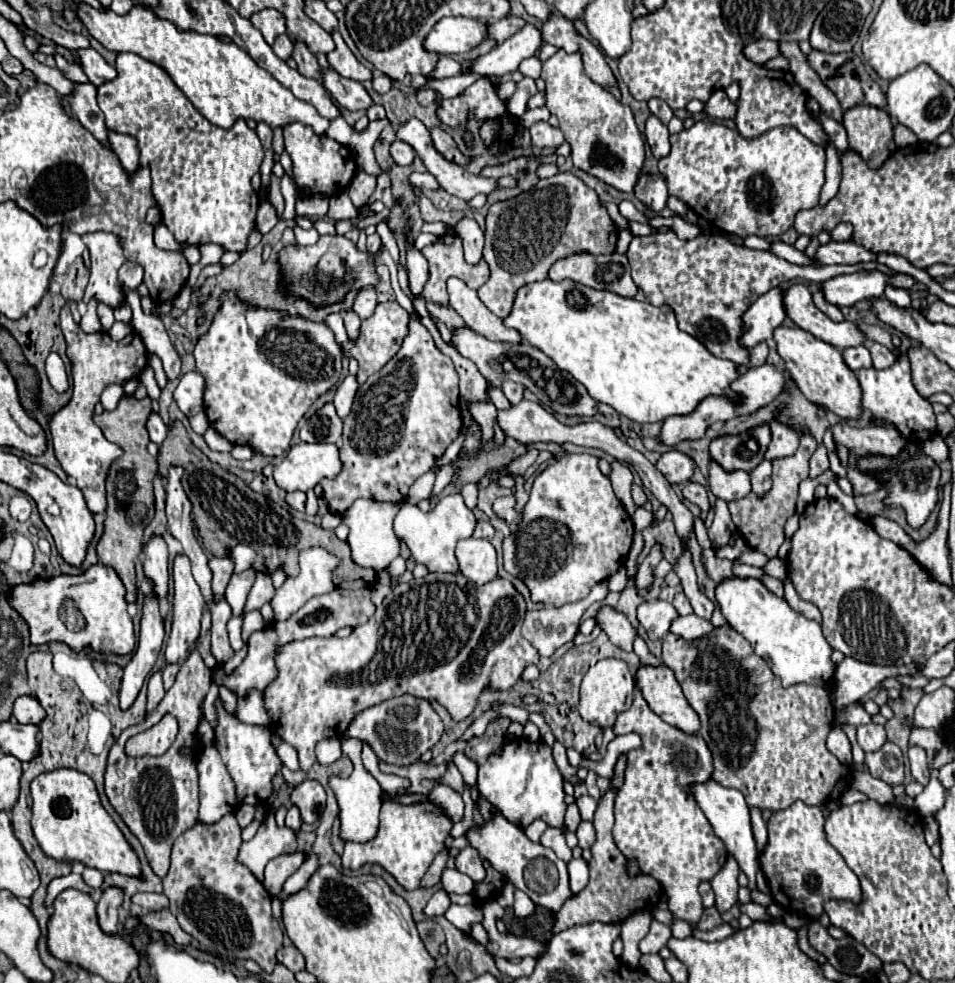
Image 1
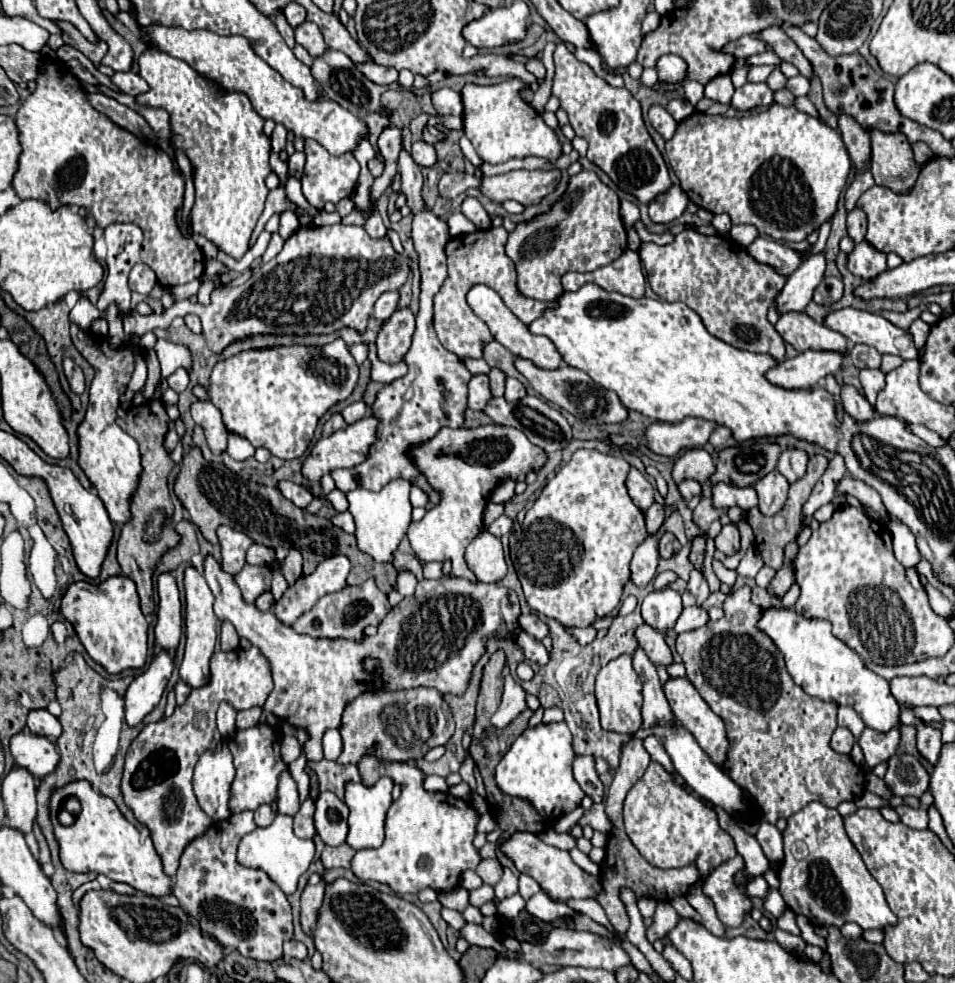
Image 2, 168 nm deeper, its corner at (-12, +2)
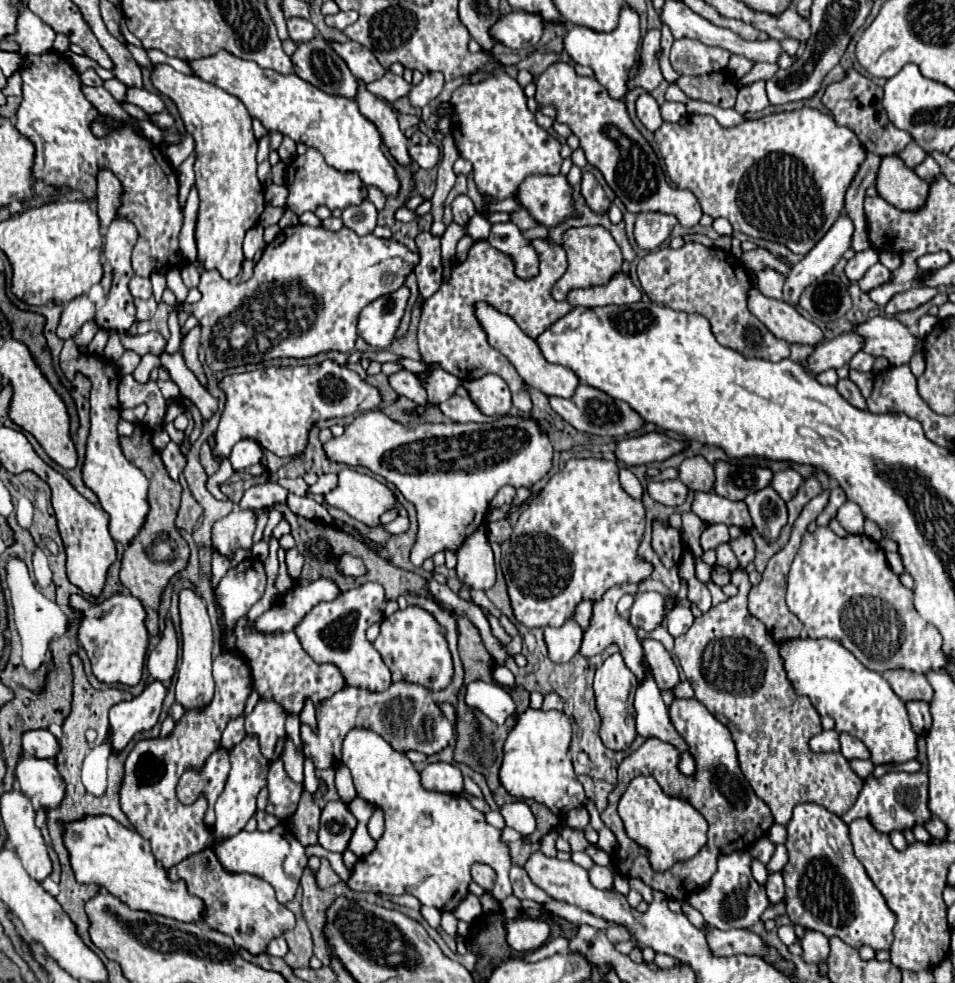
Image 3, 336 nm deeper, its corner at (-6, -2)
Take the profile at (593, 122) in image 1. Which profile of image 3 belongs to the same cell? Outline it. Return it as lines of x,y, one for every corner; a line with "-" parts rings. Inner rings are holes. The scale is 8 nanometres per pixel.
566,62
550,64
540,74
536,84
536,102
552,104
556,108
556,120
570,126
572,134
578,136
588,164
602,172
604,180
622,200
628,212
664,212
674,214
686,228
698,224
702,210
696,196
692,196
688,190
676,190
666,182
654,150
636,130
622,100
610,98
608,90
596,78
578,76
574,66

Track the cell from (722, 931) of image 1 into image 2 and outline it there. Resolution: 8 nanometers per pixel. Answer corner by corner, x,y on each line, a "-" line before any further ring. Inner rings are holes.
658,902
656,914
654,914
654,924
646,932
646,940
652,944
654,940
664,938
668,934
668,930
672,930
680,918
681,916
670,903

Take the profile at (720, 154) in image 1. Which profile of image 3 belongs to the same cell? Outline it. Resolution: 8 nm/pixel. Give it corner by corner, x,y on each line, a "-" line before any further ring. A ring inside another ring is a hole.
798,108
798,110
792,110
792,112
776,112
776,114
768,114
768,116
762,116
758,120
744,120
742,124
736,124
732,128
722,128
714,118
710,116
698,116
698,114
686,114
684,118
680,118
676,124
670,124
670,122
664,122
660,130
654,132
654,140
658,144
658,150
666,162
666,170
668,170
668,176
670,180
678,186
678,188
684,188
684,190
692,190
692,194
698,198
700,206
702,206
702,212
712,216
712,218
728,218
730,224
734,226
734,232
742,232
750,238
760,238
760,240
772,240
772,242
778,242
778,244
784,244
788,246
794,254
808,254
816,244
818,240
824,236
824,232
830,230
830,226
838,220
842,208
844,208
844,192
848,190
848,184
852,182
852,176
856,174
856,168
862,164
864,156
866,156
866,150
864,146
860,144
860,140
856,138
856,134
848,128
842,128
842,126
836,126
836,122
832,120
830,114
824,114
820,110
814,110
814,108

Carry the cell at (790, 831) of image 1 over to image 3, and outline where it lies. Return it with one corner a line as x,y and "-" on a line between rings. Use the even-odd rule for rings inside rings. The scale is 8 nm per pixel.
798,804
786,830
790,858
782,870
782,878
786,886
784,902
788,918
828,938
838,936
852,948
866,944
874,950
888,950
896,916
868,878
862,862
854,856
848,840
848,826
840,816
818,804

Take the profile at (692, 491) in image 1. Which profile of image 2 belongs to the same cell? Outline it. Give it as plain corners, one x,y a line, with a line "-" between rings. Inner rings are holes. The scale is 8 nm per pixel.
684,480
678,484
678,492
680,492
680,496
684,496
684,500
690,500
692,496
702,492
702,486
696,480

